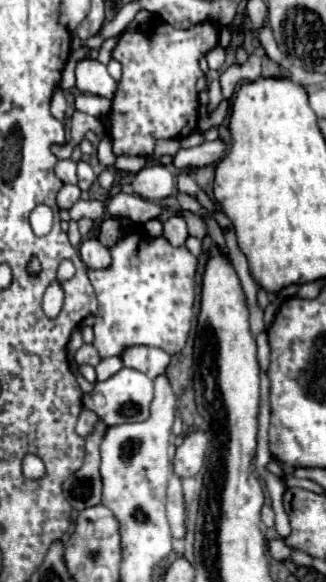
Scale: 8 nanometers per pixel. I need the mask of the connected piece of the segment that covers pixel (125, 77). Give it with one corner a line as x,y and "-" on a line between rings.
156,18
148,30
126,30
118,36
112,58
122,64
122,78
112,98
112,108
106,118
106,130
116,156
150,156
158,138
186,138
198,130
198,90
196,82
204,74
198,60
218,46
218,22
204,20
188,30
176,30
162,18

